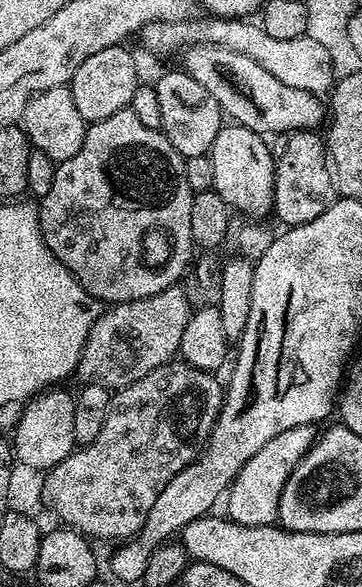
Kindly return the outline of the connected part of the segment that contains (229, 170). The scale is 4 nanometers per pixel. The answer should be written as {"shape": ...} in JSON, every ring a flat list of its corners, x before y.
{"shape":[[235,123,221,124,210,154,214,165,212,189,228,204,229,210,245,213,248,219,264,219,273,212,276,157,261,134]]}

